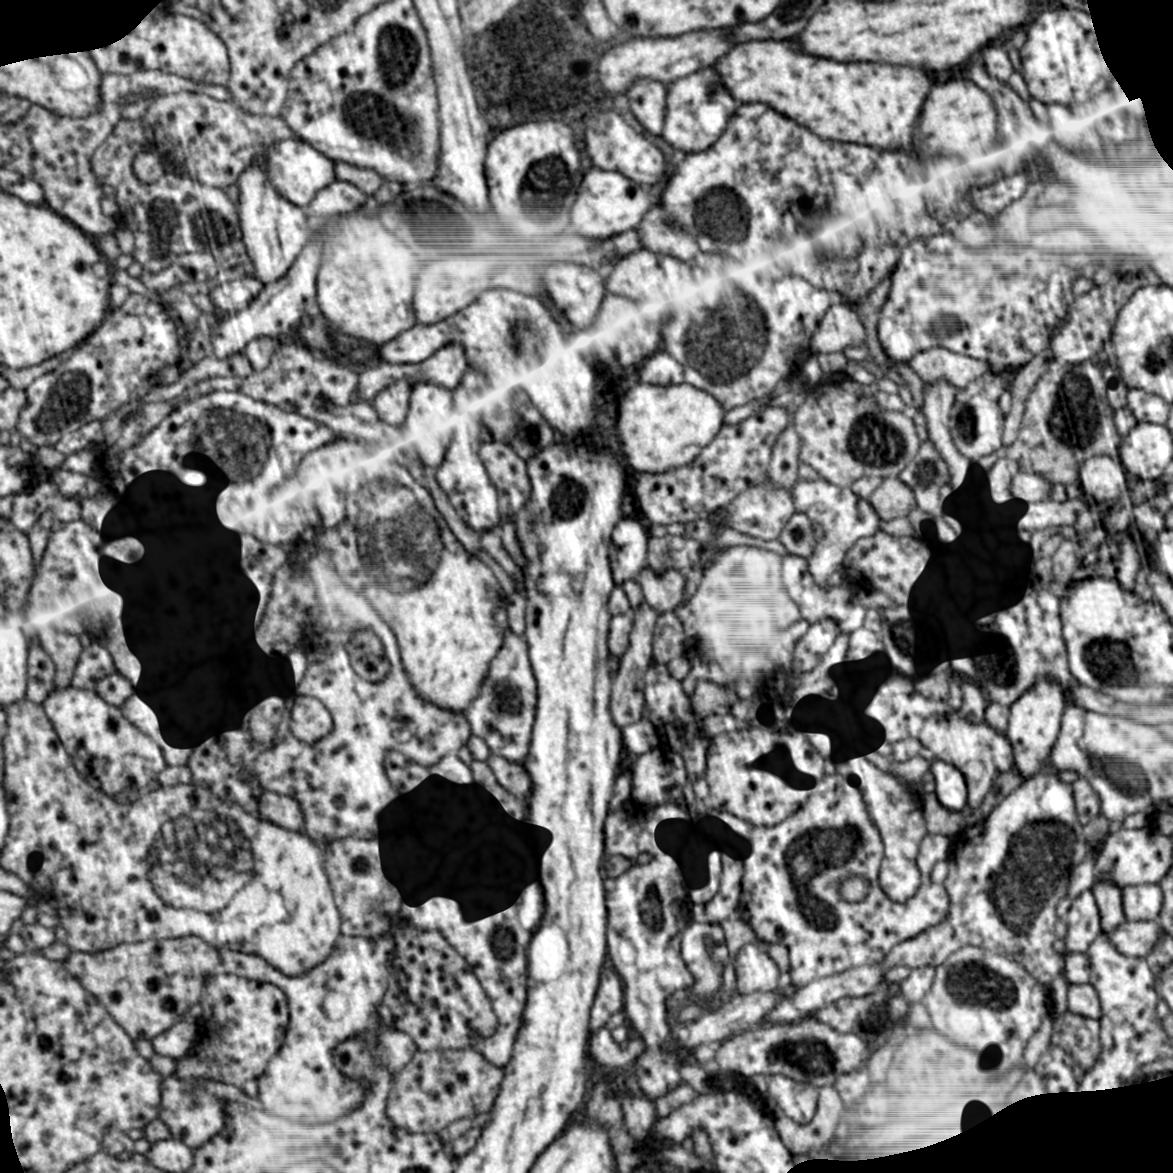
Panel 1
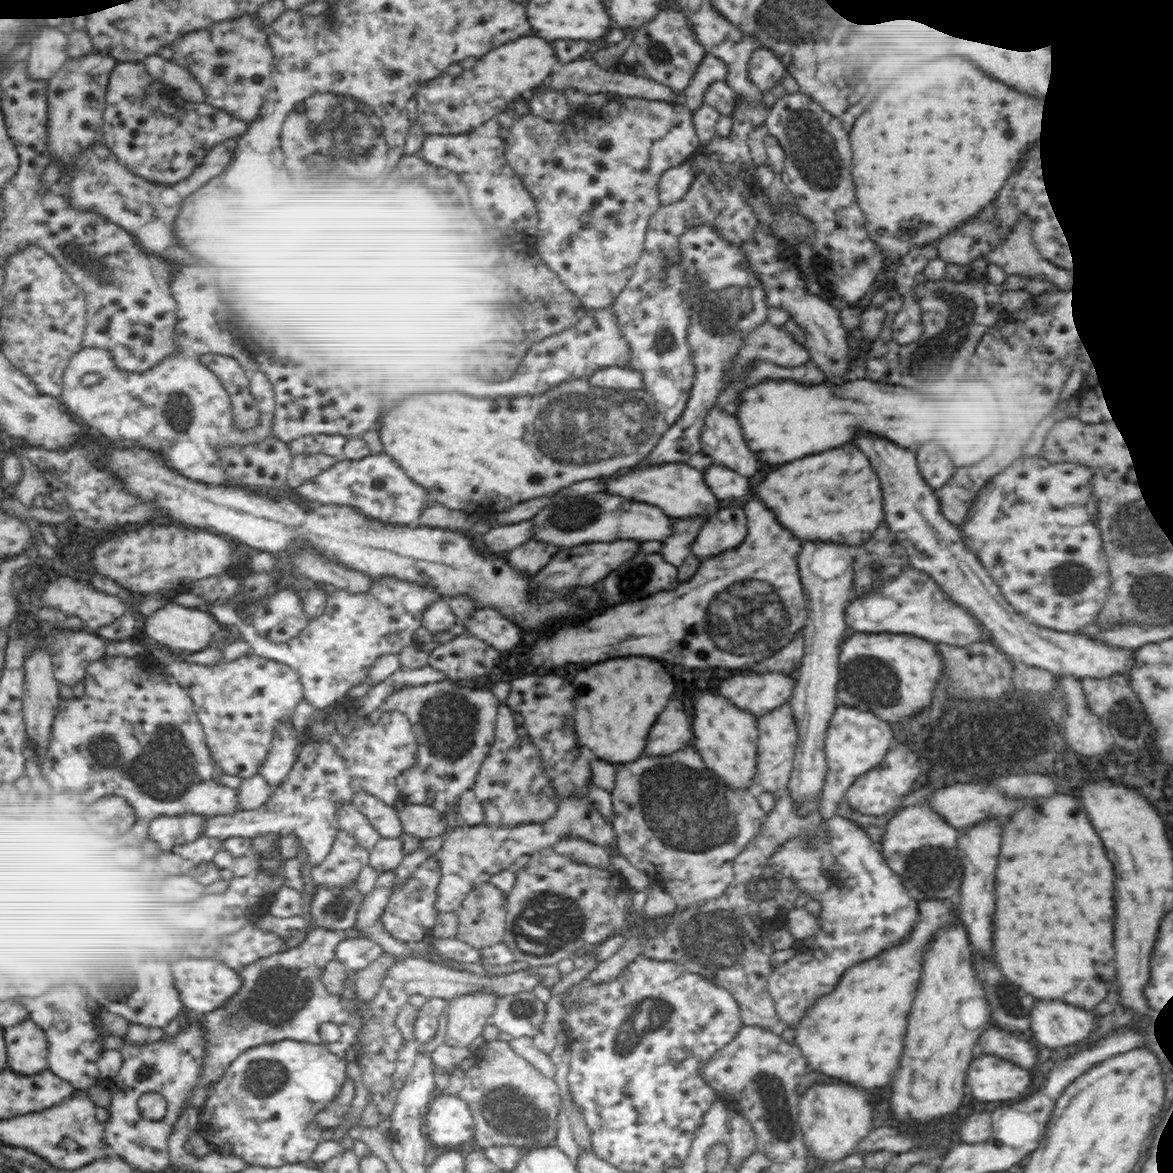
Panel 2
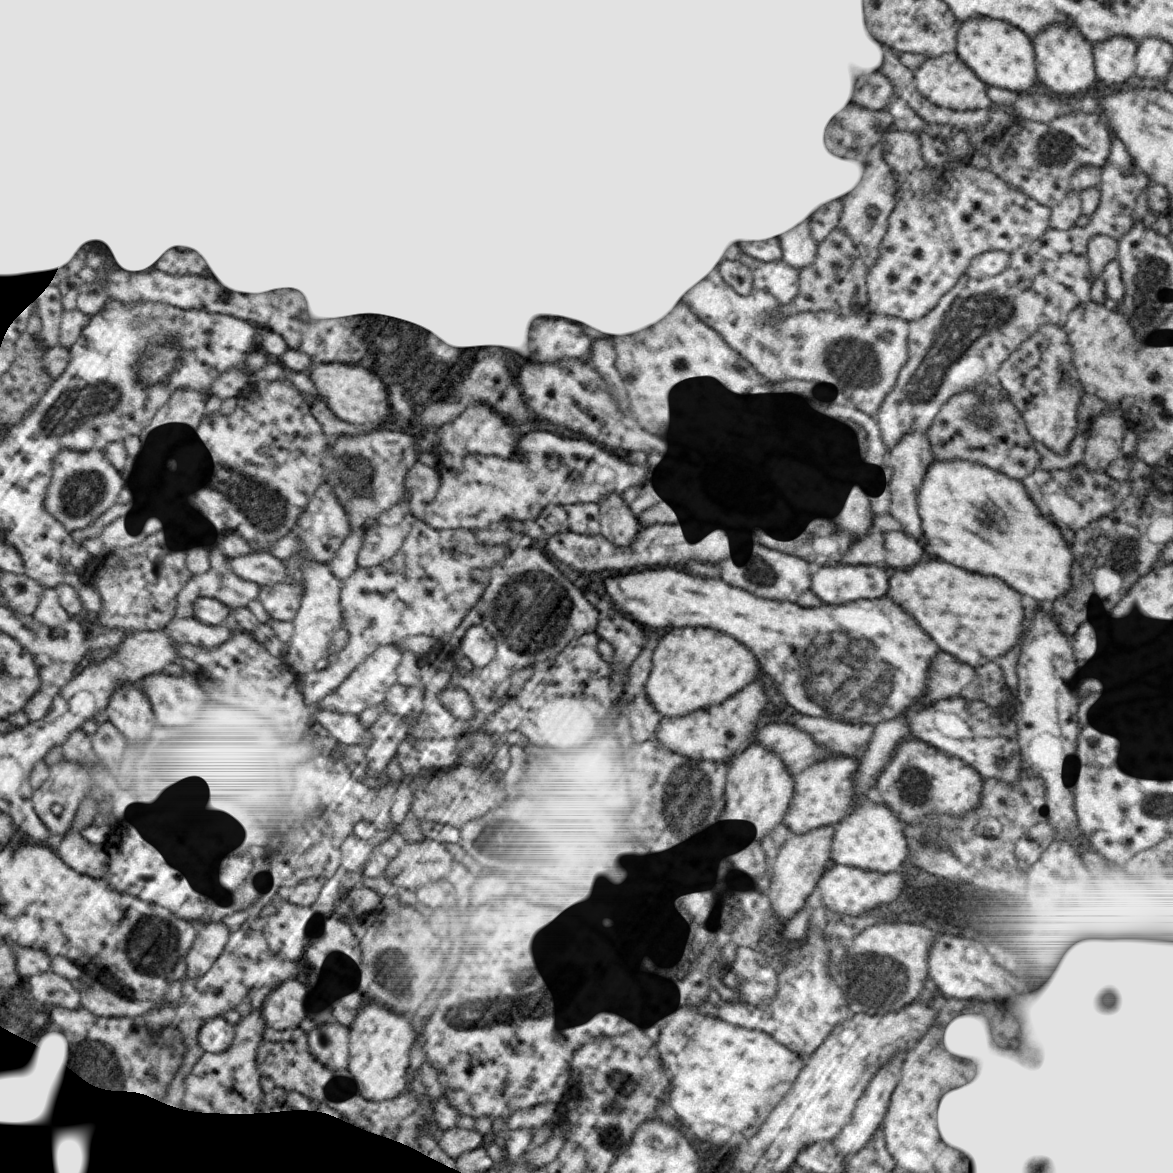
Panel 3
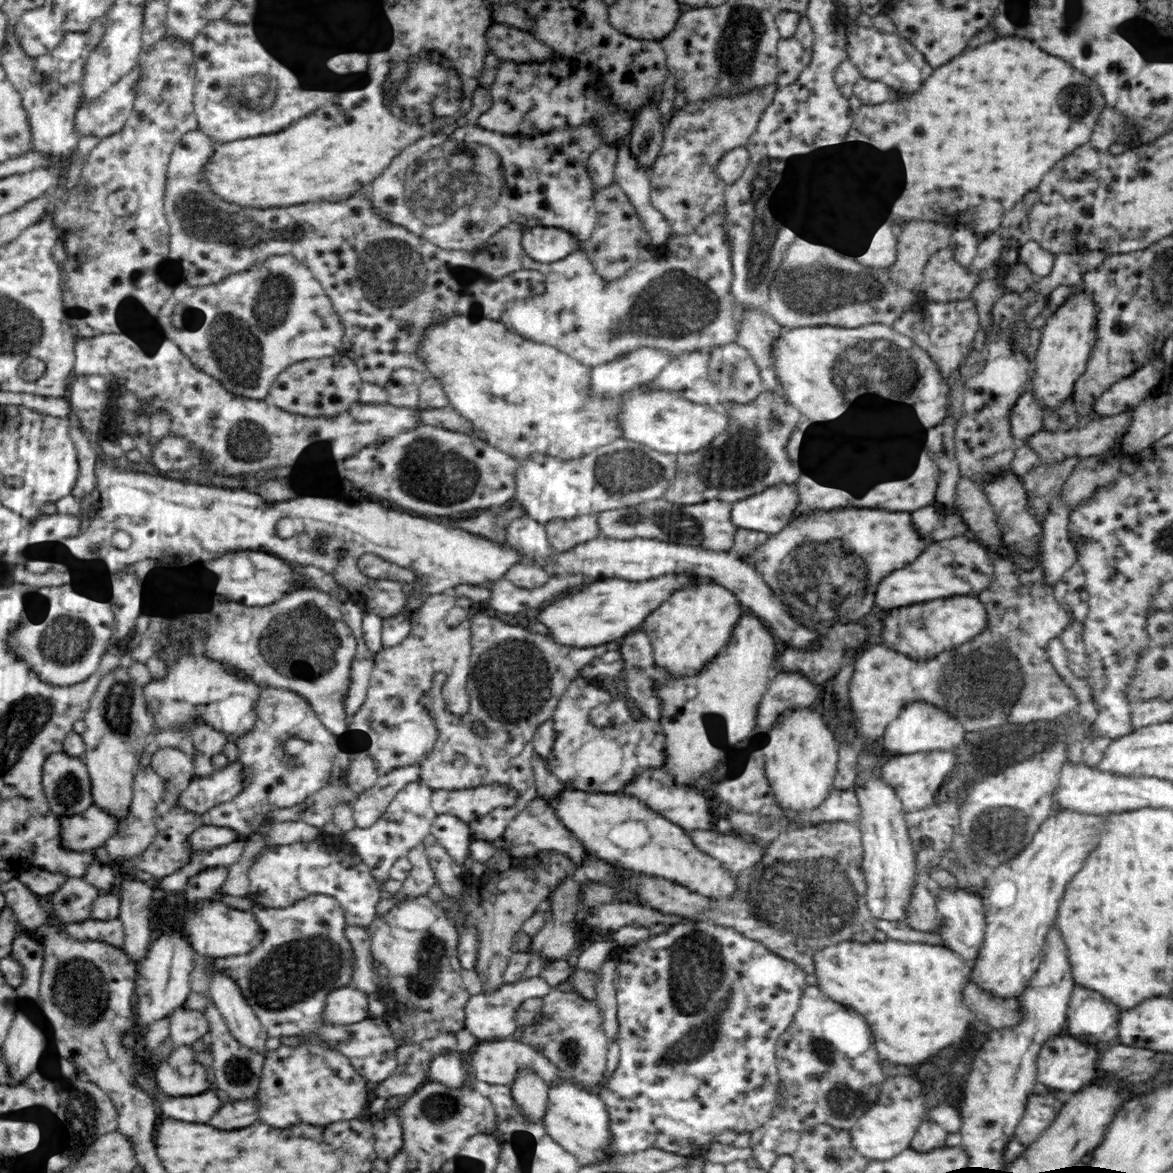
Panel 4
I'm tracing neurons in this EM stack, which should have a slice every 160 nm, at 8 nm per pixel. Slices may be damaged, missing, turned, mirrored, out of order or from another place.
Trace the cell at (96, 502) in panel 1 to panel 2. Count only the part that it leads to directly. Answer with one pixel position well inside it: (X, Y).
(674, 185)

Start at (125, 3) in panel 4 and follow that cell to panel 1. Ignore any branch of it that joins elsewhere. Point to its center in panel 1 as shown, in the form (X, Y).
(171, 1154)

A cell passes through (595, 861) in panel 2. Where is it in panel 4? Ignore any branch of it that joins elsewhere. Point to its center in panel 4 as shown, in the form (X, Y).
(736, 854)

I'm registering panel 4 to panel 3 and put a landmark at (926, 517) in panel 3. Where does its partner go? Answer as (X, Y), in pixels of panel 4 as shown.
(817, 409)

